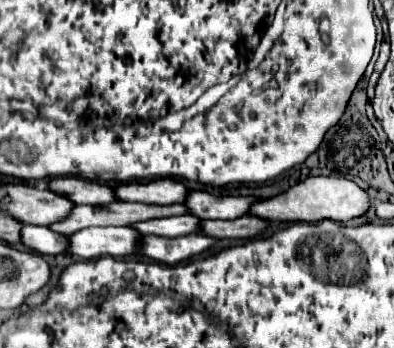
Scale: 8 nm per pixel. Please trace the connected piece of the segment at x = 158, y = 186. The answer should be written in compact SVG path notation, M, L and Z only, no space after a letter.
M159 178L155 182L139 182L139 184L121 184L115 190L119 190L119 200L129 200L129 202L175 204L175 202L185 202L187 200L187 188L175 178Z

